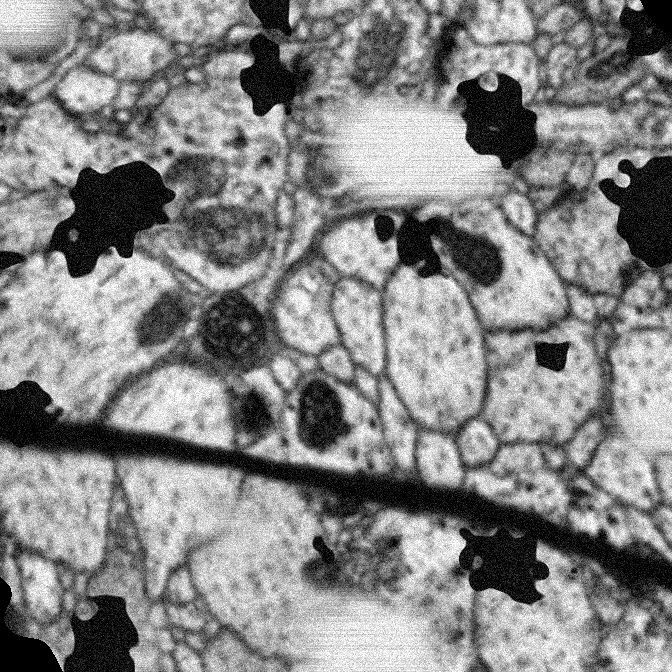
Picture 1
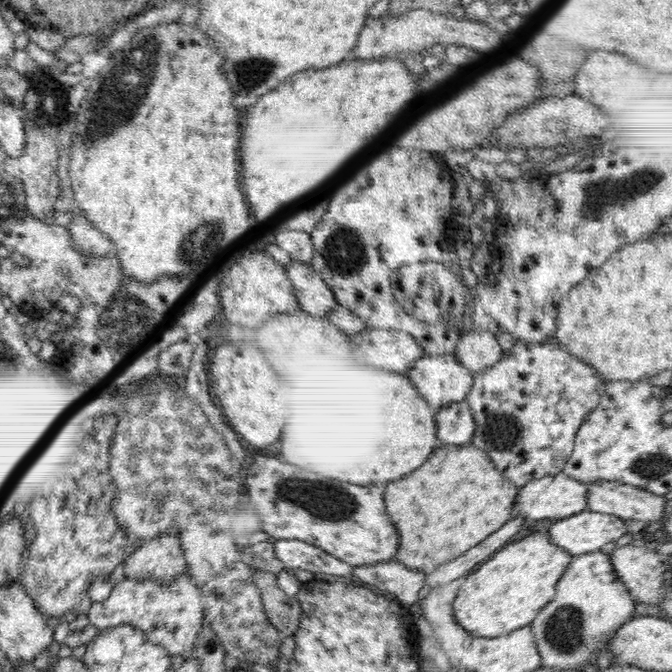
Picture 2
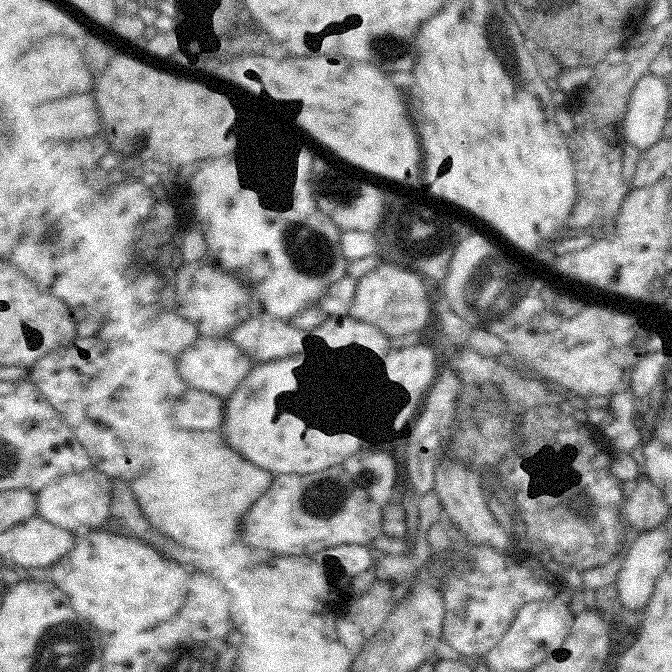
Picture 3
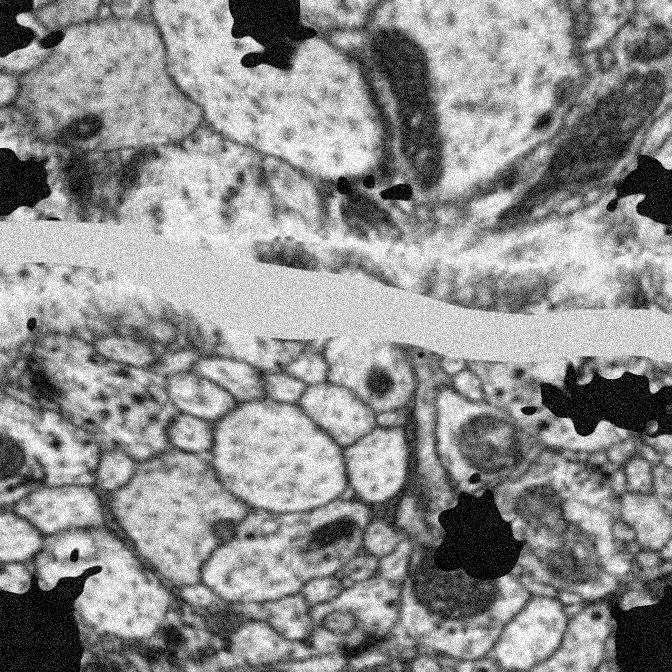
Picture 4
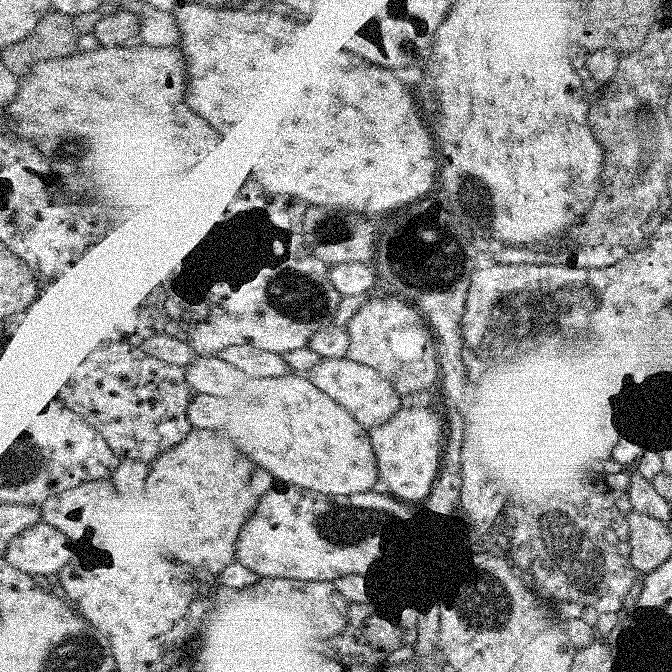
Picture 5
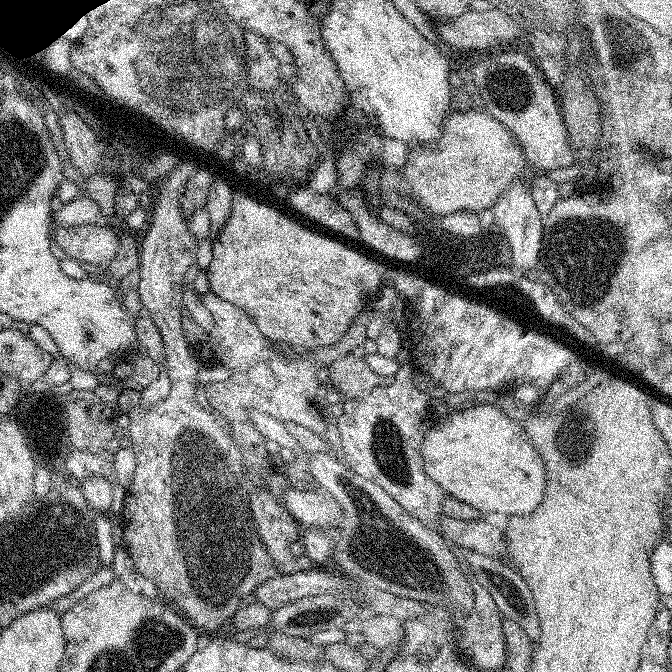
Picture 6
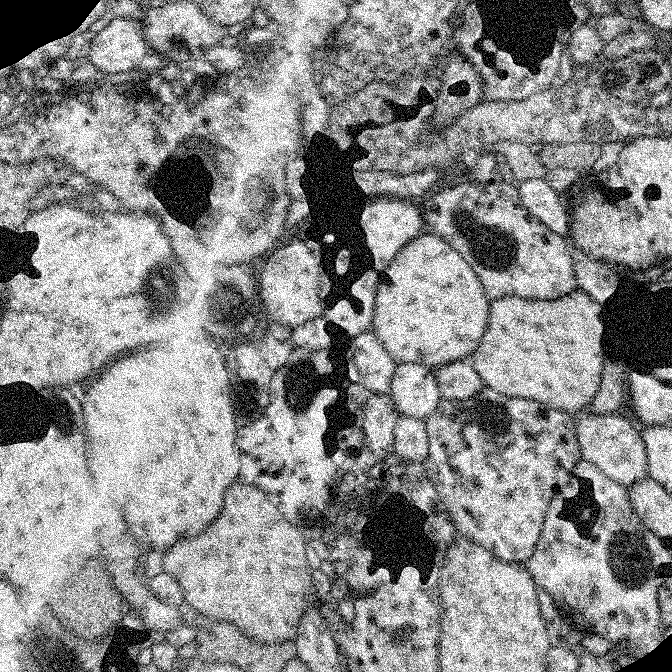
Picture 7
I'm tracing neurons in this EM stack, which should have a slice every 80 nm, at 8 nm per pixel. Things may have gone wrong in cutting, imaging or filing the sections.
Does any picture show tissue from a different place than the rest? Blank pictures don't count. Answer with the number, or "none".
6

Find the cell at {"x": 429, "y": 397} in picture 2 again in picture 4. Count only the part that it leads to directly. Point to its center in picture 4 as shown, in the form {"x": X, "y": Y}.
{"x": 196, "y": 395}

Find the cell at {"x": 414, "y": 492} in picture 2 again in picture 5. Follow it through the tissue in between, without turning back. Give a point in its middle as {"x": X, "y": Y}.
{"x": 200, "y": 494}

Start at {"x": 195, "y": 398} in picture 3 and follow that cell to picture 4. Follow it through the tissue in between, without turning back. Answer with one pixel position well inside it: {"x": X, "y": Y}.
{"x": 193, "y": 435}

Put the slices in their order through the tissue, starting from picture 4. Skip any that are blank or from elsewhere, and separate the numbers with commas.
4, 5, 1, 3, 7, 2

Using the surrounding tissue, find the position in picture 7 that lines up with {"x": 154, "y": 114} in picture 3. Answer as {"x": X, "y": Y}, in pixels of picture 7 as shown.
{"x": 276, "y": 583}

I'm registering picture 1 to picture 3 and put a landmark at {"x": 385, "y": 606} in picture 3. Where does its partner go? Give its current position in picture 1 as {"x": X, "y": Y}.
{"x": 537, "y": 155}

